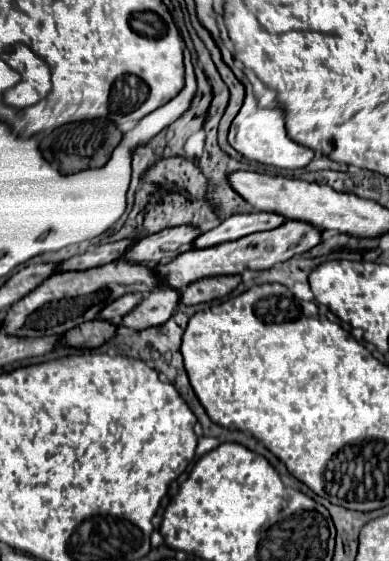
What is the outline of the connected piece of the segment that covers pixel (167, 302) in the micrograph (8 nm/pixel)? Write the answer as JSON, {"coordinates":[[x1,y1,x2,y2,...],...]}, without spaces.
{"coordinates":[[159,288,159,290,151,292,131,314,127,314,127,318,123,318,123,322,121,322,121,326,133,328,133,330,161,326,171,318,179,300,181,300,181,292,177,292,173,288]]}

